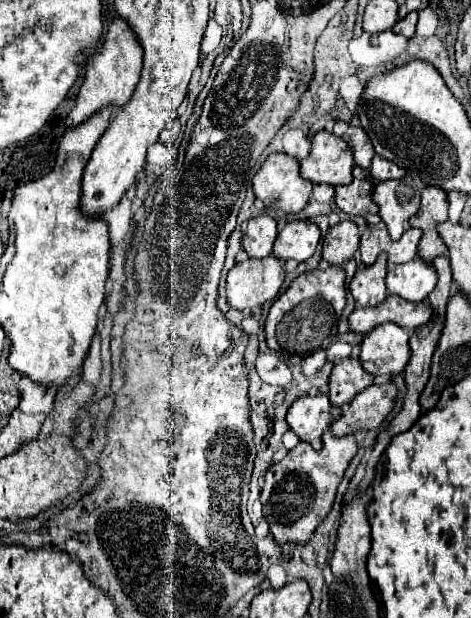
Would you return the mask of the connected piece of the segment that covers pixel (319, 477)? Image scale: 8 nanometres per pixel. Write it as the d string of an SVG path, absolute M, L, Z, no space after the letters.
M326 432L320 452L314 452L314 448L306 442L298 442L294 450L290 450L278 464L274 464L266 472L260 502L264 506L264 518L270 524L270 532L276 544L294 542L304 546L312 538L314 530L332 510L338 482L356 450L358 448L354 436L336 438L332 432Z

